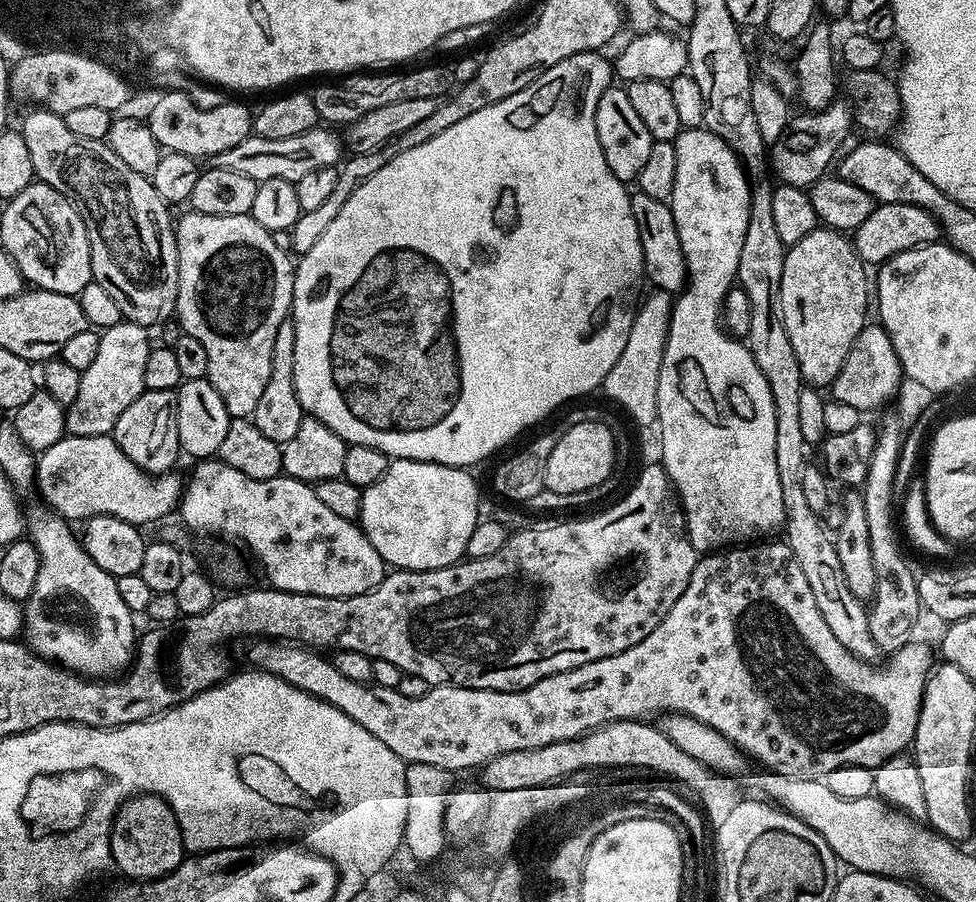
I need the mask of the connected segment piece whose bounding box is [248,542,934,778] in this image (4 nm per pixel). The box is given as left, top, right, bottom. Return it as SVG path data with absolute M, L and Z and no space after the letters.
M752 542L747 546L732 546L727 550L716 550L711 554L701 555L694 566L694 574L690 574L690 582L686 582L686 590L682 590L682 598L678 598L678 602L674 602L674 606L670 606L670 614L666 614L666 618L662 618L662 622L658 622L658 626L654 626L654 630L650 630L650 634L646 634L646 638L642 638L642 642L638 642L638 646L630 646L630 650L622 650L622 654L614 654L610 658L602 658L598 662L590 662L586 666L578 666L574 670L559 672L550 678L542 678L538 682L534 682L534 686L523 688L521 692L478 690L477 688L459 688L453 684L441 684L429 687L428 692L422 694L422 698L406 698L406 694L397 692L394 688L378 688L371 683L350 682L350 678L345 678L336 668L335 663L329 657L327 660L324 657L327 655L321 654L319 651L297 646L291 642L267 638L256 638L251 641L252 649L248 652L248 660L252 664L249 665L253 669L268 673L269 676L282 678L282 682L342 710L342 714L354 718L354 722L358 722L358 726L370 730L370 734L374 734L374 738L378 738L378 742L390 746L390 750L394 750L394 754L399 760L408 764L425 763L428 766L444 768L453 774L459 774L463 768L477 767L476 769L479 769L489 760L493 760L495 756L510 754L514 750L534 750L554 742L577 740L579 736L585 736L591 729L600 728L602 725L615 720L644 720L645 718L656 718L652 716L658 715L657 717L659 717L661 714L673 712L680 712L683 716L689 716L714 730L718 730L718 734L722 734L730 743L736 745L745 757L751 758L753 761L756 759L760 763L757 765L783 776L826 778L830 774L830 770L847 764L857 764L875 770L879 764L886 762L891 756L901 755L907 749L904 747L907 744L909 747L916 739L916 727L924 697L924 687L928 681L928 674L934 667L932 652L926 645L919 644L919 642L907 644L902 650L893 652L887 657L888 665L885 668L875 668L877 666L875 663L860 660L854 654L850 654L850 650L846 650L846 646L842 646L842 642L838 642L838 638L834 638L830 626L826 626L826 621L818 610L818 602L814 602L810 582L806 582L806 574L802 574L802 566L798 566L788 543L764 543L768 542Z

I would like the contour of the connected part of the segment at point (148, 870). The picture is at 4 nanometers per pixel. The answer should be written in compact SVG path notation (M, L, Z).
M141 794L125 800L120 805L115 818L112 819L112 862L115 871L120 871L129 881L147 882L170 874L184 859L186 859L184 839L176 815L162 797L155 794Z

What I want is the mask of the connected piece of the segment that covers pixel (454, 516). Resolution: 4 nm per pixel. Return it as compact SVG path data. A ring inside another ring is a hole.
M393 459L386 474L382 474L382 478L378 478L378 482L369 488L363 489L358 523L385 565L405 572L425 572L459 564L465 559L466 542L470 542L470 534L474 534L474 526L482 518L480 492L470 473L462 468L431 464L425 460Z

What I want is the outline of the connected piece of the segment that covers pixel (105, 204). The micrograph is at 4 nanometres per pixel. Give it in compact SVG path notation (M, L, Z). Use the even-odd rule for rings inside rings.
M36 106L28 111L32 112L25 114L24 125L19 125L18 130L26 138L26 147L30 149L30 162L36 171L35 179L39 183L49 184L54 190L61 192L78 210L78 214L86 226L86 234L88 235L88 263L90 265L91 279L98 286L102 286L102 290L108 291L110 298L114 298L114 302L118 302L118 310L121 317L125 320L129 320L135 324L153 326L152 324L160 324L163 320L173 319L176 316L176 299L178 298L178 250L176 249L174 216L168 213L170 211L169 205L161 199L151 179L142 174L135 173L130 166L126 166L121 158L118 158L118 154L104 140L78 138L78 134L74 134L74 130L70 130L70 126L66 126L61 113L50 112L43 106Z

